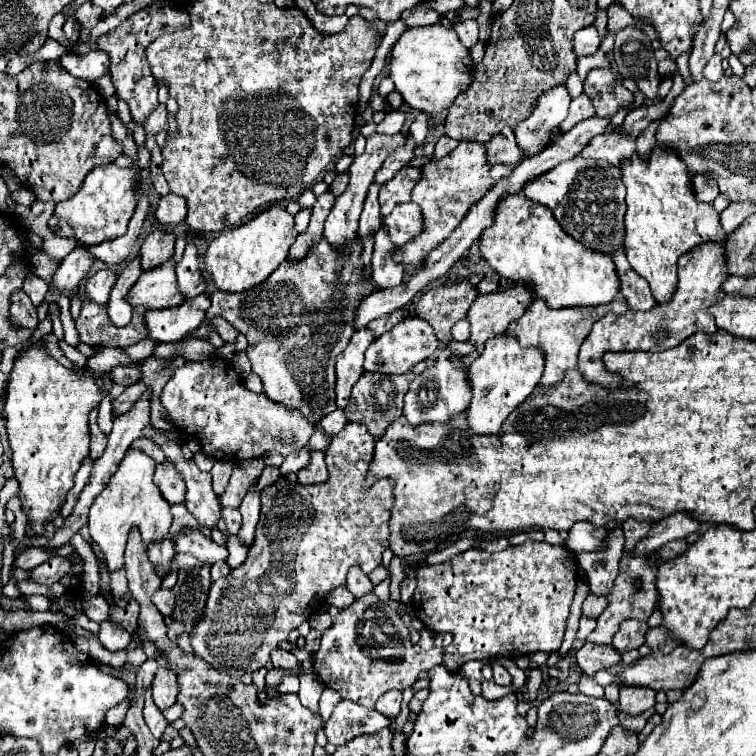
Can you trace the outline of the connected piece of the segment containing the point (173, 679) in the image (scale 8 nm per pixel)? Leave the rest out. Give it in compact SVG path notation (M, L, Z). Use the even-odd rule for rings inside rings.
M170 671L170 689L152 689L152 699L160 711L172 707L178 697L178 677Z

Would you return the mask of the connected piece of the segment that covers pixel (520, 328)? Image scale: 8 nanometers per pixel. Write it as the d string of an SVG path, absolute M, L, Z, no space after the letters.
M534 299L532 305L524 311L522 317L518 317L508 331L512 331L514 337L518 337L522 347L540 347L546 353L546 367L544 367L544 375L540 379L542 387L552 387L556 385L564 373L568 369L576 369L576 357L578 357L578 349L582 345L582 341L588 337L592 325L602 319L606 313L586 313L586 311L596 311L600 307L572 307L572 309L550 309L546 307L544 299Z

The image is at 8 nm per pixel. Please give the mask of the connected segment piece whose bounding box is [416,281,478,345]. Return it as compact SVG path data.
M460 281L460 283L452 283L452 285L444 285L444 287L438 287L438 289L430 289L430 291L424 291L420 301L416 303L416 315L426 319L432 327L434 327L434 333L436 337L442 341L442 343L452 343L452 327L456 321L464 319L472 301L478 297L478 287L472 285L470 281Z

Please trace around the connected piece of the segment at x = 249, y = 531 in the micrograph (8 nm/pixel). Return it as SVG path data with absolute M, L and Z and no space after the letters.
M254 481L252 487L248 489L248 493L244 495L242 505L240 505L242 529L240 529L238 537L240 537L242 543L246 543L246 545L252 545L252 541L254 541L254 529L256 529L256 523L258 523L260 507L262 507L262 503L260 503L260 491L258 491L256 481Z

